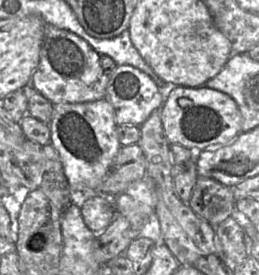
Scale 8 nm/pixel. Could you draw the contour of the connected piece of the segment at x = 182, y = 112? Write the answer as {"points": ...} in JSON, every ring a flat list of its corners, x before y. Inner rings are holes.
{"points":[[206,86,173,88,160,108,160,119,169,144,190,149,192,157,196,151,230,144,242,132,242,116,236,102,229,95],[180,97,189,99,187,107,179,106]]}

